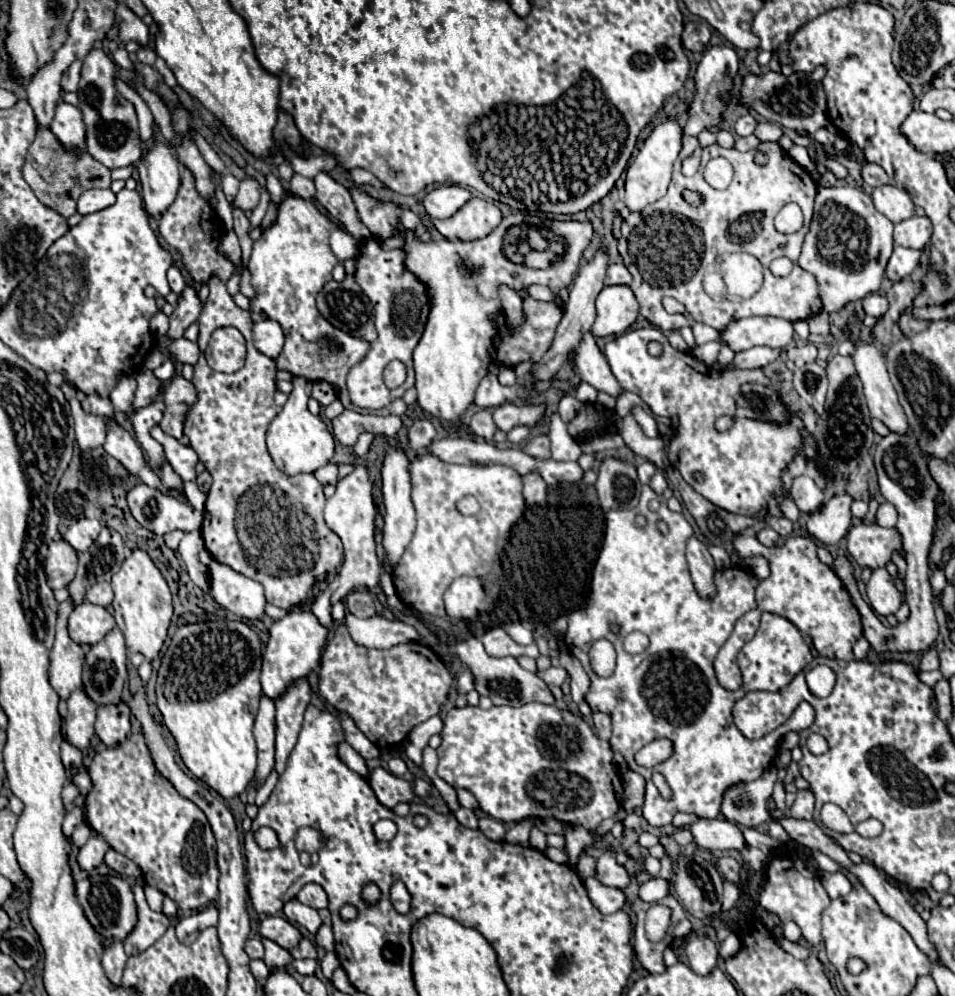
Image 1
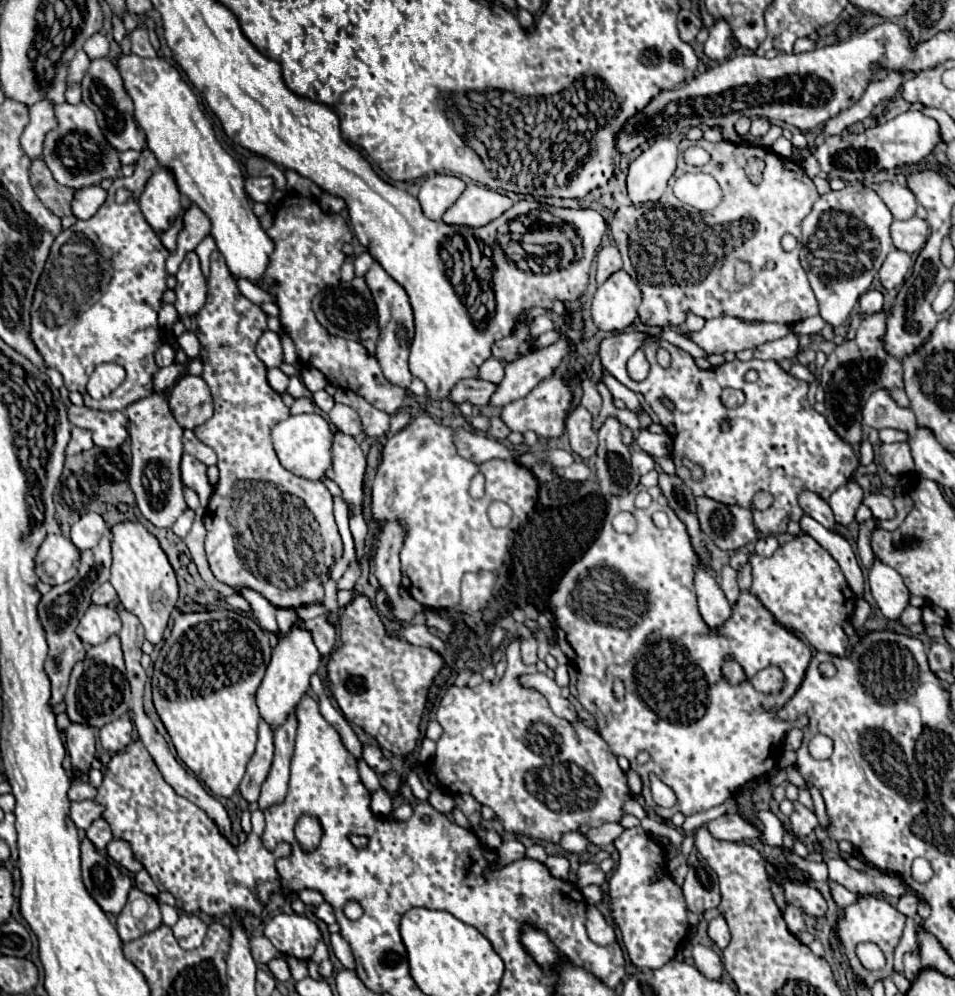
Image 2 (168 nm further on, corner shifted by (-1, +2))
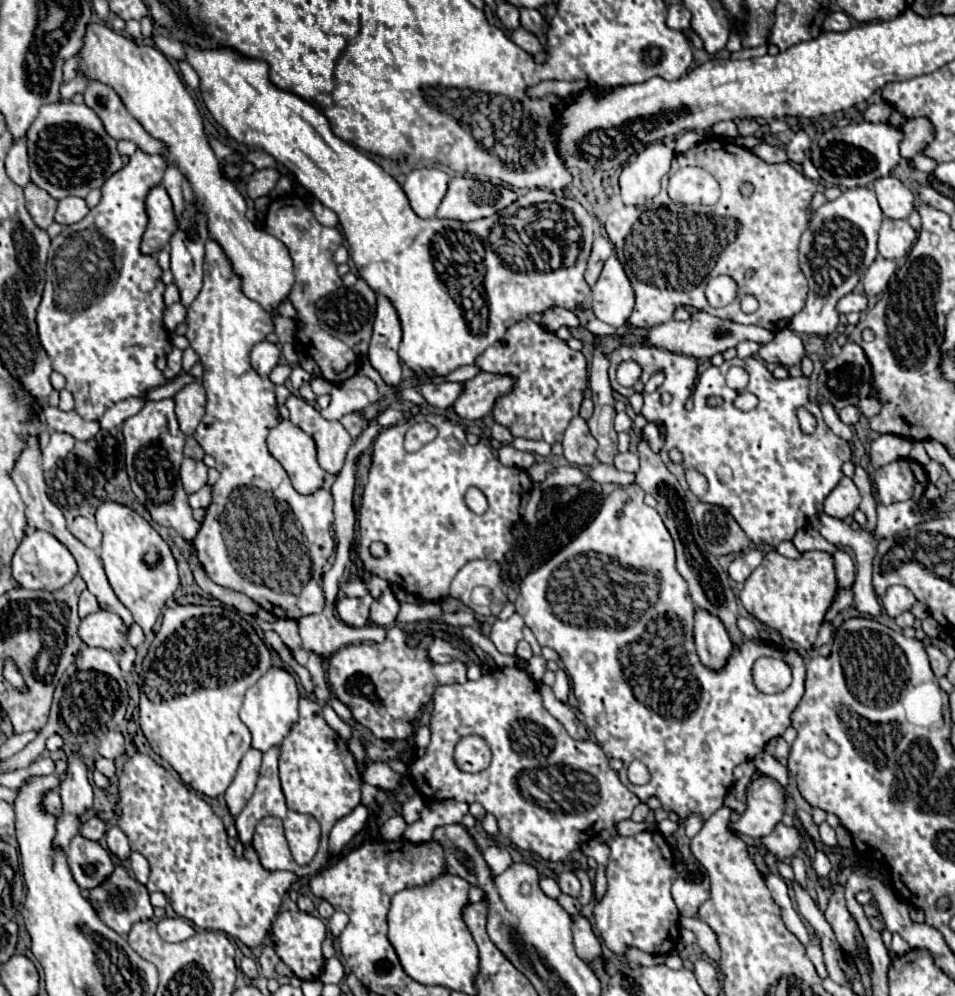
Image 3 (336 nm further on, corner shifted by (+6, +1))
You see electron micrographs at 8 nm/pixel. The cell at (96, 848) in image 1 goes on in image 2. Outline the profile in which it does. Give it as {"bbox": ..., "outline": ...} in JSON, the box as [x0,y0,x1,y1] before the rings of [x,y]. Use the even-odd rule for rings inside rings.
{"bbox":[87,819,113,851],"outline":[[[105,819],[93,821],[91,827],[87,829],[87,839],[97,847],[97,851],[103,851],[103,849],[107,847],[107,843],[113,839],[107,821],[105,821]]]}

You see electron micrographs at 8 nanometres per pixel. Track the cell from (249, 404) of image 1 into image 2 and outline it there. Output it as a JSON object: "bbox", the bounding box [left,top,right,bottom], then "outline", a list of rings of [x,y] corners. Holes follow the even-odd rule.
{"bbox":[193,251,344,609],"outline":[[[213,251],[207,303],[193,317],[193,331],[201,343],[201,377],[215,401],[213,419],[193,429],[193,433],[219,457],[219,481],[207,505],[209,513],[205,513],[205,521],[209,521],[205,525],[205,551],[219,581],[233,587],[253,587],[273,605],[297,609],[323,599],[321,573],[331,565],[325,559],[317,563],[317,557],[335,555],[337,561],[344,548],[327,487],[321,481],[297,477],[283,469],[273,451],[271,425],[287,419],[289,407],[269,387],[267,367],[255,355],[255,343],[265,329],[267,315],[239,293],[225,259]]]}

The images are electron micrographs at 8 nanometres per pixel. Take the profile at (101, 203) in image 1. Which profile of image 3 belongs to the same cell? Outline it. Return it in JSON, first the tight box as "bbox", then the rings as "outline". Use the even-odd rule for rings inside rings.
{"bbox":[54,196,88,226],"outline":[[[68,196],[68,198],[58,200],[54,222],[62,224],[62,226],[68,226],[68,224],[74,224],[74,222],[80,222],[86,214],[88,214],[88,206],[86,206],[84,198]]]}

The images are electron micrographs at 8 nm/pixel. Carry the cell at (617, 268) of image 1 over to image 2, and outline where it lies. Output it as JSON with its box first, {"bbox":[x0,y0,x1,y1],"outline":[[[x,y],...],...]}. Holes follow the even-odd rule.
{"bbox":[597,245,623,285],"outline":[[[605,245],[597,255],[597,285],[605,283],[619,269],[623,269],[619,249],[615,245]]]}

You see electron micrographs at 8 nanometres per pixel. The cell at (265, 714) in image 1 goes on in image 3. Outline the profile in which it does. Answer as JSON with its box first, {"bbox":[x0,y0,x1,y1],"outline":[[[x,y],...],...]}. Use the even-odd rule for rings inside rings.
{"bbox":[224,748,262,816],"outline":[[[250,748],[244,754],[244,758],[240,760],[238,772],[224,794],[228,810],[232,816],[238,816],[242,812],[242,808],[246,806],[246,802],[250,800],[250,796],[254,794],[258,770],[260,770],[260,760],[262,760],[262,752],[258,752],[254,748]]]}

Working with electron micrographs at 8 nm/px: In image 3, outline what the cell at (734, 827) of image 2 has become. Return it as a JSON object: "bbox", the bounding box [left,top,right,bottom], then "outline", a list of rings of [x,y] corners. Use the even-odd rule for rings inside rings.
{"bbox":[730,774,788,838],"outline":[[[762,774],[748,786],[746,792],[746,810],[742,818],[730,828],[738,834],[746,834],[752,838],[762,838],[774,830],[778,822],[782,822],[786,808],[788,792],[774,778]]]}

